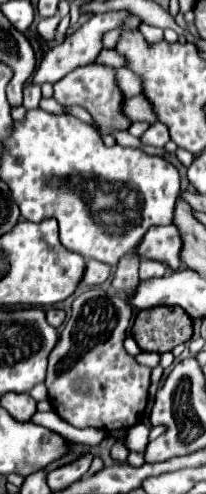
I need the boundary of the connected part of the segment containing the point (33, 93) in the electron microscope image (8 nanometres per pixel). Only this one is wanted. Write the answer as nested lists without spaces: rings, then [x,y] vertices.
[[[29,84],[29,86],[25,86],[23,94],[25,94],[23,104],[25,104],[25,108],[27,108],[27,110],[33,110],[33,108],[37,108],[37,106],[39,106],[39,102],[41,102],[41,88],[37,88],[37,86]]]

